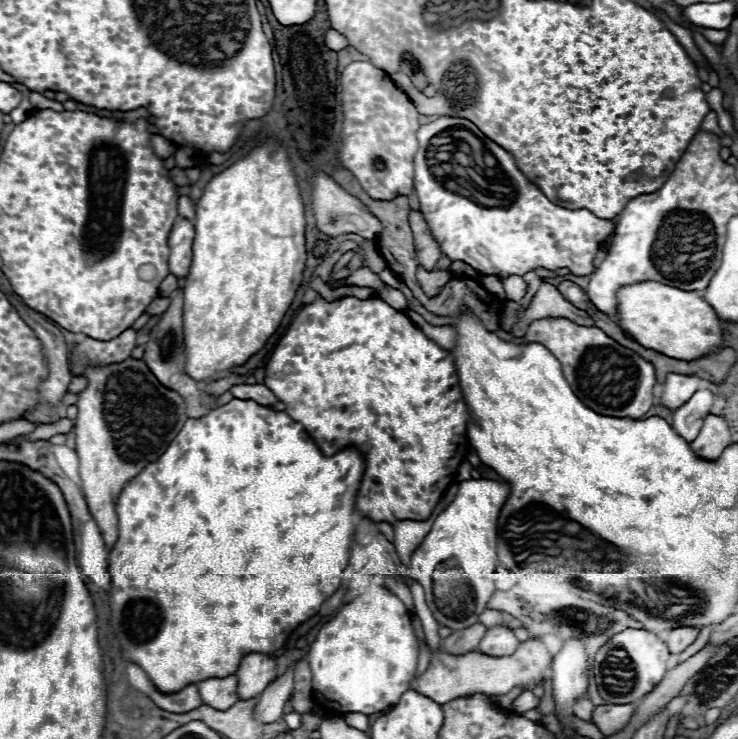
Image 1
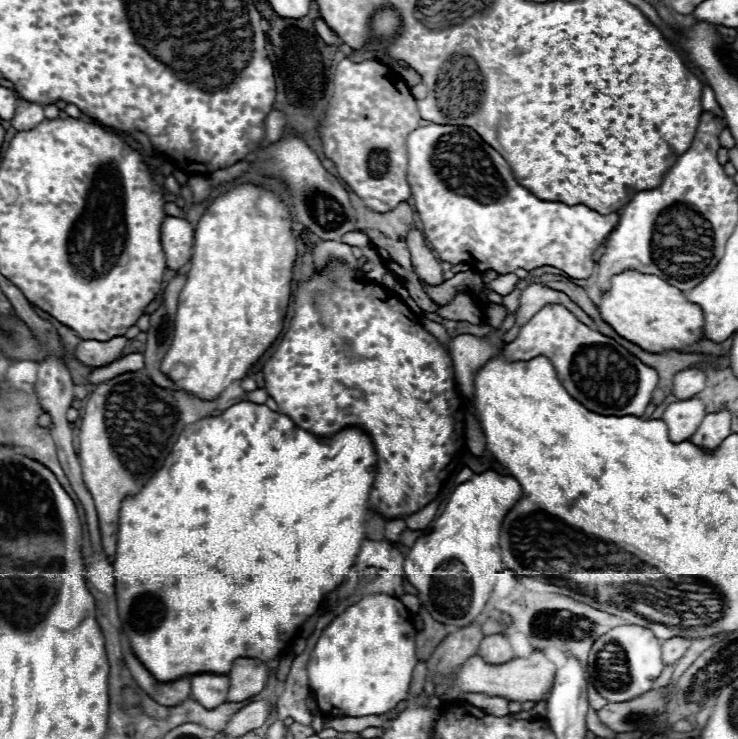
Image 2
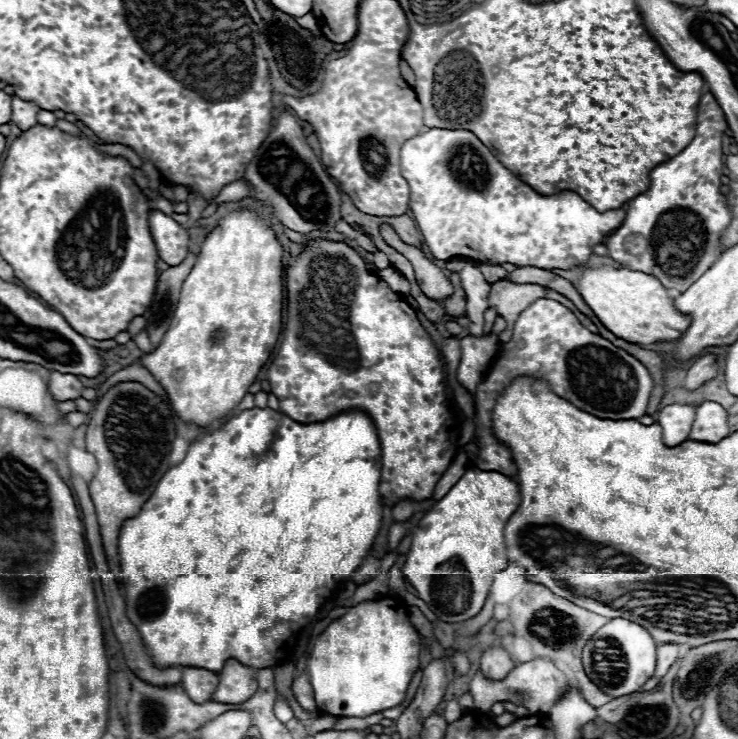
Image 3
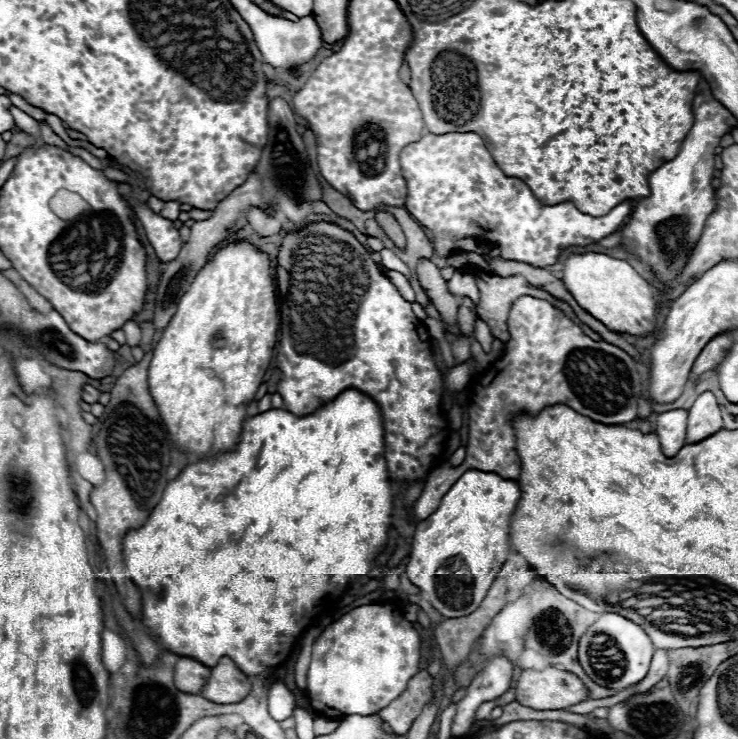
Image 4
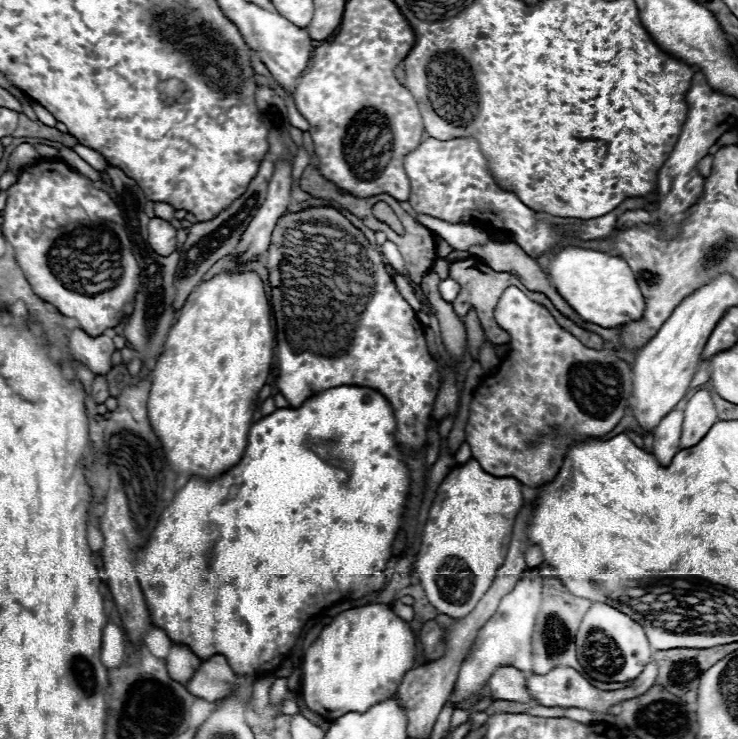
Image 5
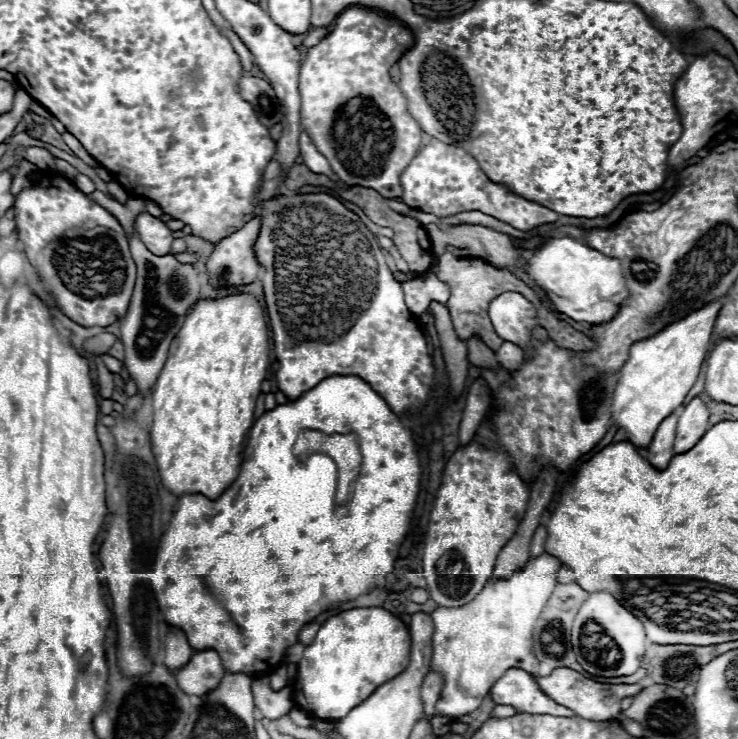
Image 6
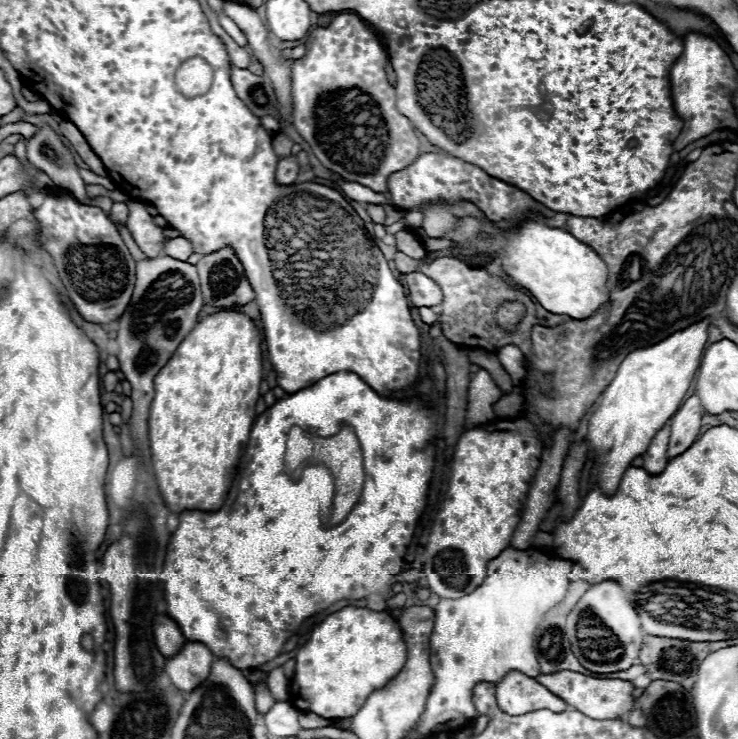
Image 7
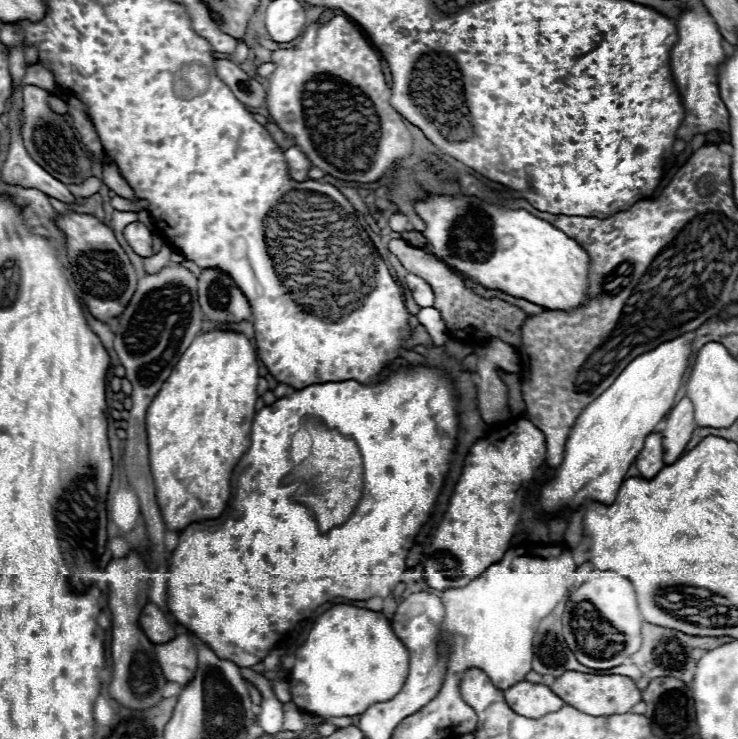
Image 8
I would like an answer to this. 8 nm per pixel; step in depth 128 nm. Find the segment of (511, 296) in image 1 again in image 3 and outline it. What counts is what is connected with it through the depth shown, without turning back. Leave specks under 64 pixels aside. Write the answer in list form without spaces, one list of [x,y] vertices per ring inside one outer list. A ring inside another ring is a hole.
[[[468,260],[458,274],[460,274],[462,288],[466,292],[466,312],[468,312],[468,320],[472,322],[470,334],[480,336],[482,326],[484,326],[484,310],[488,308],[490,282],[484,280],[482,272],[472,260]]]

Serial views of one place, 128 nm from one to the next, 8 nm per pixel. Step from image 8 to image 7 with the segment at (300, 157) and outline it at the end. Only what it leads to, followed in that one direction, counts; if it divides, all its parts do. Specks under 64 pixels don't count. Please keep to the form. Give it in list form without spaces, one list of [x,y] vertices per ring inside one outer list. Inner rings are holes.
[[[294,154],[280,158],[278,168],[276,168],[276,182],[278,184],[292,184],[298,178],[298,172],[300,172],[300,164]]]

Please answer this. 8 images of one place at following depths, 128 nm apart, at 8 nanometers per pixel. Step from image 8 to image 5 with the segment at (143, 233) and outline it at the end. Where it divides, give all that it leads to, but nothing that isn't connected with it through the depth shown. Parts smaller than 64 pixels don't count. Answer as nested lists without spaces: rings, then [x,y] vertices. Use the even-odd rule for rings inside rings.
[[[152,218],[148,222],[148,242],[156,254],[172,254],[176,246],[176,230],[170,222],[162,218]]]

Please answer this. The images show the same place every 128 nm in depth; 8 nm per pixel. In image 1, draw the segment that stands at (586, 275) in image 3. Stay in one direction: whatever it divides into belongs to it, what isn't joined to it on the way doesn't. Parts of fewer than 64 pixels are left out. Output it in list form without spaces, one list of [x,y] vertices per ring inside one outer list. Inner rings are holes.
[[[636,282],[618,290],[618,326],[630,330],[642,346],[662,350],[670,358],[702,358],[722,344],[722,322],[696,292],[678,290],[662,282]]]

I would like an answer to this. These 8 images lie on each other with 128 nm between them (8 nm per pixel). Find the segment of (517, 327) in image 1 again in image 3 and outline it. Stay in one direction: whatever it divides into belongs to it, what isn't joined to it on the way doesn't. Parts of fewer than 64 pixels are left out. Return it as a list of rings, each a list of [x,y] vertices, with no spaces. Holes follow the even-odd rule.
[[[498,280],[490,288],[488,306],[496,308],[498,316],[502,316],[506,320],[506,328],[504,328],[504,332],[500,332],[502,342],[508,342],[512,338],[512,326],[514,326],[518,314],[538,298],[558,300],[560,304],[564,304],[568,310],[572,310],[576,314],[576,318],[580,320],[582,326],[586,326],[594,334],[598,332],[596,326],[590,322],[590,318],[586,318],[582,312],[578,312],[576,306],[566,296],[562,296],[550,288],[538,286],[538,284],[516,284],[516,282],[508,282],[508,280]]]

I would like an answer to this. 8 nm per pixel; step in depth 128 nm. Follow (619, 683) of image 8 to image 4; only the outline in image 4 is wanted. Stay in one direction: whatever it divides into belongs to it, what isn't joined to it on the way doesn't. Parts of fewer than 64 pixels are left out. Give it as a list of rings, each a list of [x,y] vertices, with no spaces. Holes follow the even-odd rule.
[[[656,650],[654,656],[652,656],[652,664],[650,664],[650,670],[648,670],[646,678],[634,686],[636,692],[642,694],[642,690],[650,690],[656,682],[660,682],[668,672],[668,664],[670,664],[668,662],[668,652],[666,650]],[[554,666],[538,672],[538,670],[522,670],[518,676],[516,688],[516,700],[522,706],[534,708],[534,710],[564,710],[568,706],[574,706],[578,702],[588,700],[588,688],[582,684],[582,680],[566,670],[558,670]]]

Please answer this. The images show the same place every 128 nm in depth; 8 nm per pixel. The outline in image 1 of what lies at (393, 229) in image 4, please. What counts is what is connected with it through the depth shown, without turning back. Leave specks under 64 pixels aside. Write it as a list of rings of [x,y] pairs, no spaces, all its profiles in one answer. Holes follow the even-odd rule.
[[[414,210],[410,212],[410,230],[412,230],[412,238],[414,238],[418,264],[426,270],[434,270],[442,254],[440,254],[440,246],[432,238],[432,234],[424,222],[424,216],[420,212],[414,212]]]

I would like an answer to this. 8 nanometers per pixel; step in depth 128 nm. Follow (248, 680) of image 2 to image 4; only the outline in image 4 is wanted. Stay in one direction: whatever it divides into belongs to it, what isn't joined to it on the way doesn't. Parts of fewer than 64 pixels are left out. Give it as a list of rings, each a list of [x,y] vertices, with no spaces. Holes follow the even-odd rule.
[[[220,658],[220,662],[210,670],[210,678],[202,688],[202,696],[216,704],[240,702],[248,696],[252,684],[246,680],[246,674],[236,668],[230,658]]]

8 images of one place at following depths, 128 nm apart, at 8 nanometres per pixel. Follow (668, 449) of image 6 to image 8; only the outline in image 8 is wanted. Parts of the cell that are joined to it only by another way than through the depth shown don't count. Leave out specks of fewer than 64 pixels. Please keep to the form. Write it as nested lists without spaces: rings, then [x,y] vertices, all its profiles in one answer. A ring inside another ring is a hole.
[[[650,434],[644,442],[644,448],[636,456],[636,468],[640,470],[640,476],[654,478],[666,464],[662,460],[662,436]]]

